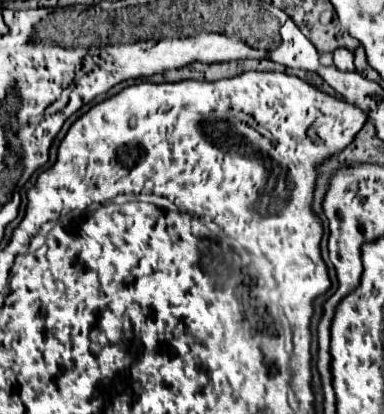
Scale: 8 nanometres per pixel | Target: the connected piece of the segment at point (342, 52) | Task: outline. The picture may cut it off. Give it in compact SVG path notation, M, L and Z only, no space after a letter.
M338 48L334 52L334 66L338 70L354 70L354 54L346 48Z

